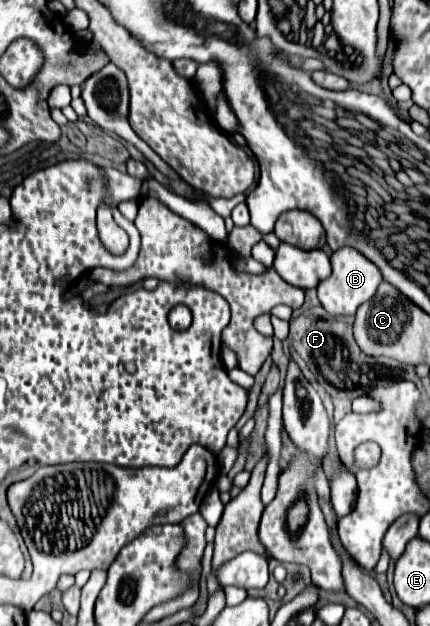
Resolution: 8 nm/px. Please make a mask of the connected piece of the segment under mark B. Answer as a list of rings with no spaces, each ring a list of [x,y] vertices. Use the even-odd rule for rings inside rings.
[[[353,247],[337,249],[331,255],[331,267],[333,267],[331,277],[317,285],[317,297],[329,315],[353,315],[359,309],[359,305],[363,305],[375,295],[377,287],[383,281],[381,271]]]

